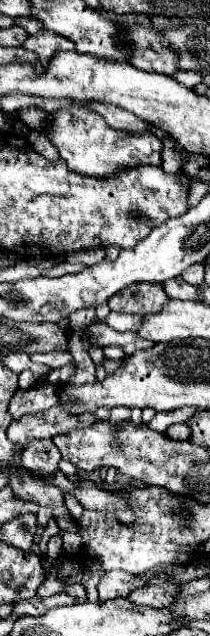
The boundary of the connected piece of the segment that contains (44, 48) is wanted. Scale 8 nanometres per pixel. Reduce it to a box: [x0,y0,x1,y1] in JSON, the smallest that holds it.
[23,31,75,67]

